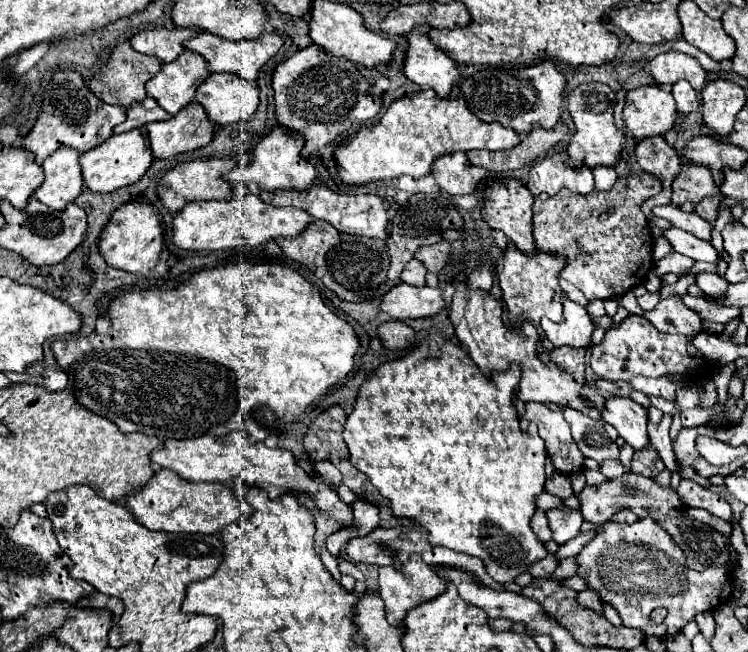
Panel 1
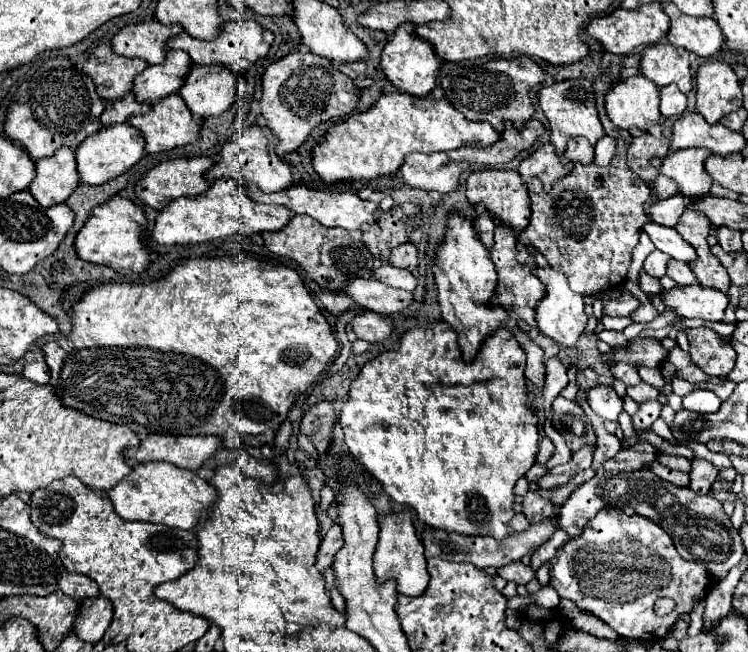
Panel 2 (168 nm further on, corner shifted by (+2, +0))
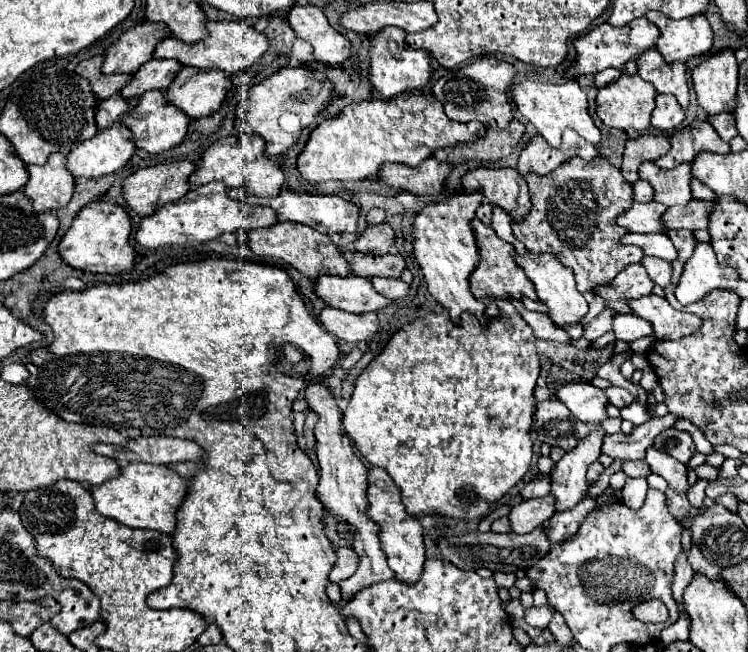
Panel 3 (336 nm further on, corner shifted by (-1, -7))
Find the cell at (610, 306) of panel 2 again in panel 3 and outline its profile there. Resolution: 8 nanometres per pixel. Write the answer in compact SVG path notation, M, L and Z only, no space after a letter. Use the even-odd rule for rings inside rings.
M607 308L605 312L601 312L597 318L593 318L589 324L585 324L585 334L583 338L587 340L597 340L599 336L603 336L605 332L611 330L613 326L613 318L615 318L615 310L613 308Z

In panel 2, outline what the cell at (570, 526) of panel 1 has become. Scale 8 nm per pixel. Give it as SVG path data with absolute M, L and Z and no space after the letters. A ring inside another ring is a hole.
M534 491L526 493L524 499L522 499L522 513L526 515L526 519L528 519L530 523L538 523L538 521L542 521L542 519L548 519L552 509L554 509L552 503L550 503L548 499L540 497L540 495L534 493Z

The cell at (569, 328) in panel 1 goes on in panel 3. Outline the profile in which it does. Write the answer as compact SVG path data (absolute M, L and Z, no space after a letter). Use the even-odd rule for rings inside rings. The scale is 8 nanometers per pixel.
M529 252L525 256L517 256L515 260L525 270L529 280L535 284L537 296L547 306L547 310L549 310L547 316L551 318L553 326L563 328L565 324L579 324L579 320L587 314L587 302L585 302L585 298L579 294L579 290L575 286L573 272L569 268L565 268L557 258L553 258L553 254L537 256L537 254Z

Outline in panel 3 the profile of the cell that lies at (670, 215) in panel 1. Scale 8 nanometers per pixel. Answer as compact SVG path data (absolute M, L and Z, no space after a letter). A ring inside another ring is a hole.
M659 202L649 204L633 204L629 212L617 218L619 226L625 226L629 232L665 232L665 224L661 224L661 214L665 214L667 206Z

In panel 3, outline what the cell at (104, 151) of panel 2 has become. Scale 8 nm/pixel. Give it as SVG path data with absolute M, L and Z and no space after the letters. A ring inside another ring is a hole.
M119 122L75 146L67 156L67 170L75 178L103 178L121 170L133 158L135 150L133 132Z

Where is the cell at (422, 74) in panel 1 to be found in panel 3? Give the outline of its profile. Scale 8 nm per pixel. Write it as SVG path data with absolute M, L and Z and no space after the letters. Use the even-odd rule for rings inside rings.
M383 28L377 32L371 40L371 66L369 66L369 78L377 92L381 92L385 98L397 98L401 94L415 94L421 92L427 82L431 80L433 68L431 68L431 54L425 50L415 50L405 46L407 32L401 28Z

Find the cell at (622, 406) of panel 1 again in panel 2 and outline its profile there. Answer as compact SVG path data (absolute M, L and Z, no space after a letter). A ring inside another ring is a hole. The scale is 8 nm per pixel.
M596 385L586 389L588 405L594 413L598 413L602 419L618 419L618 413L622 411L622 399L614 393L610 385Z

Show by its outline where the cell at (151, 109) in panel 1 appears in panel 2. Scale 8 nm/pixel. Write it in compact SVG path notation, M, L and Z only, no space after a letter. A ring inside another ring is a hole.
M132 93L116 99L116 101L106 101L104 113L100 117L100 123L104 127L114 125L114 123L124 123L130 115L134 113L146 113L150 107L146 103L138 103Z

